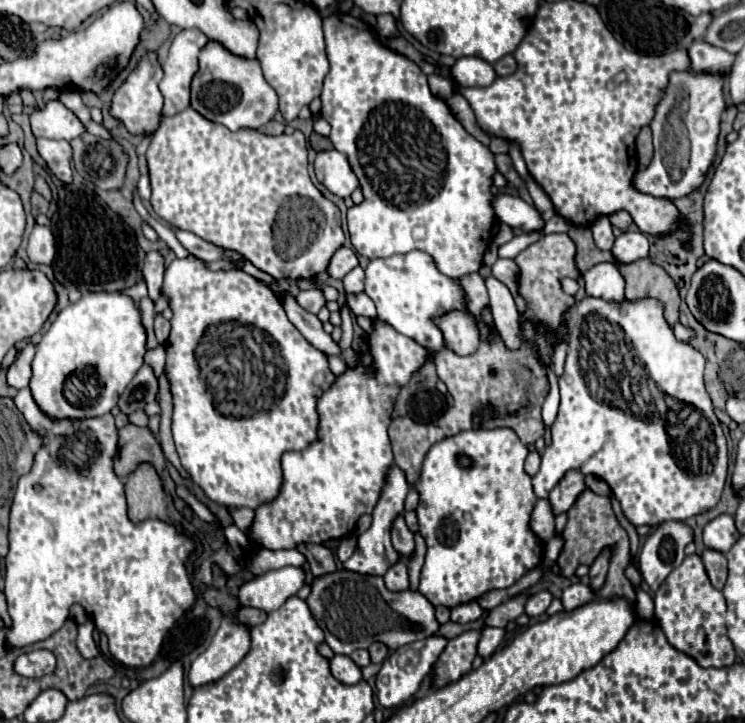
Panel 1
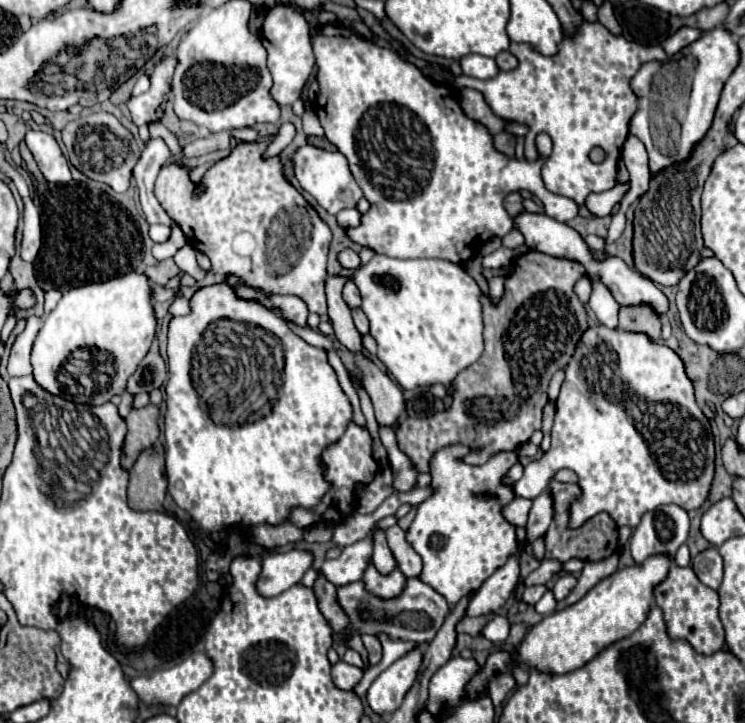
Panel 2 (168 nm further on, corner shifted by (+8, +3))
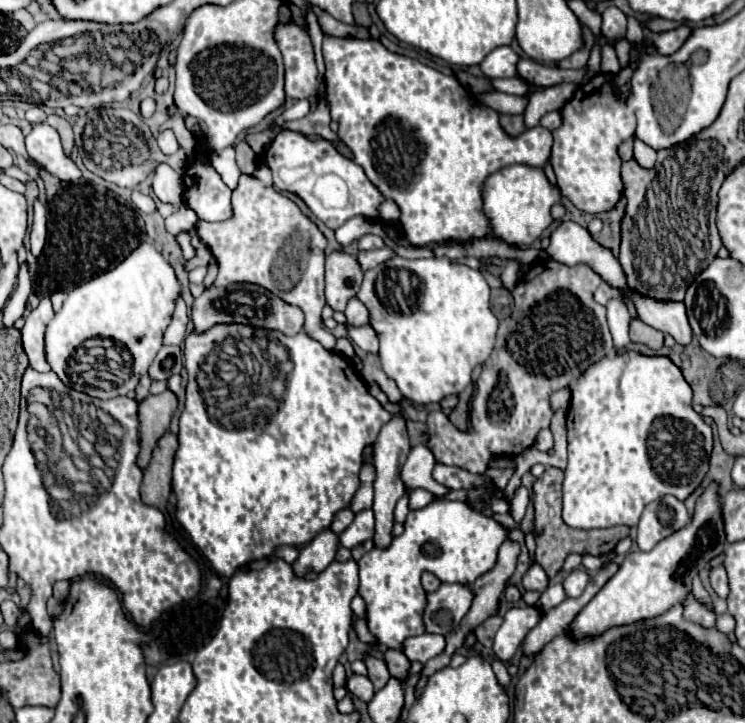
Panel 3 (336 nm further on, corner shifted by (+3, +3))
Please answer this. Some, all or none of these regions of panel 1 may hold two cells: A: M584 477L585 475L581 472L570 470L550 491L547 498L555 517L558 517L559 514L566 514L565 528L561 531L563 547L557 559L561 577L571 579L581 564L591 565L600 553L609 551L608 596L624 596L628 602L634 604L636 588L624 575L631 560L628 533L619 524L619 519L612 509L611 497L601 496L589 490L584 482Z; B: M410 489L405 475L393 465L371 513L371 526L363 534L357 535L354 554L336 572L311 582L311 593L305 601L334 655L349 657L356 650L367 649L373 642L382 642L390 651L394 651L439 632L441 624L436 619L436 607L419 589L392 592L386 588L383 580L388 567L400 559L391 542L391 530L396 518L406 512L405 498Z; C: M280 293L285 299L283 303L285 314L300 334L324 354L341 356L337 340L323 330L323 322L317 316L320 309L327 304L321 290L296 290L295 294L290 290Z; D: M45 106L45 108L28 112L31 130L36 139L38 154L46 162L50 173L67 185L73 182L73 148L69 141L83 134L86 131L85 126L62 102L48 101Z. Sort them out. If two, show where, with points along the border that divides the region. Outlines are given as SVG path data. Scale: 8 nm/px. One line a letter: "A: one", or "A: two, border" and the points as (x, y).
A: two, border (587, 487), (575, 498), (567, 513)
B: two, border (342, 567), (357, 573), (379, 575), (382, 577)
C: two, border (294, 294), (293, 296), (297, 303), (316, 315)
D: two, border (36, 139), (41, 136), (68, 141)

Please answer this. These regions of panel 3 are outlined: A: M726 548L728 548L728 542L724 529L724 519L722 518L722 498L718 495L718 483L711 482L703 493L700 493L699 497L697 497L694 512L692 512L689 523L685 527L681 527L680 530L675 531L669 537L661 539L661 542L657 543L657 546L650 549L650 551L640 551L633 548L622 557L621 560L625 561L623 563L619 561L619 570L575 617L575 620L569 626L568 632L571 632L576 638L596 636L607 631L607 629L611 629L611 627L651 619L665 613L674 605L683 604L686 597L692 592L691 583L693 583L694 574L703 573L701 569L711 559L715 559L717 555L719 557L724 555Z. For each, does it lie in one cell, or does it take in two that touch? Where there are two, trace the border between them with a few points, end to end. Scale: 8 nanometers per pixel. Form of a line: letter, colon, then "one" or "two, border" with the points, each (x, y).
A: one

